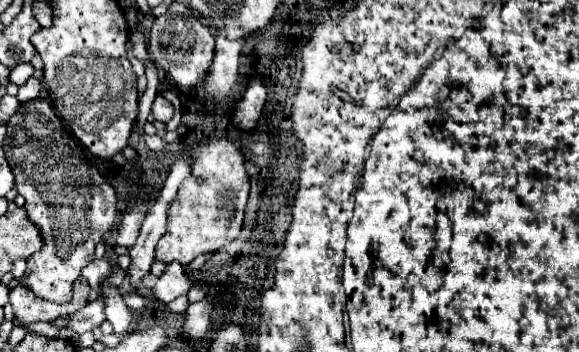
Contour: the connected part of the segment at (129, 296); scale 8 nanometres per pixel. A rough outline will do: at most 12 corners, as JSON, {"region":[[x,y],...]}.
{"region":[[127,293],[123,298],[131,310],[145,307],[145,299],[137,293]]}

